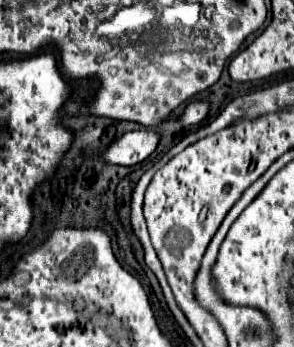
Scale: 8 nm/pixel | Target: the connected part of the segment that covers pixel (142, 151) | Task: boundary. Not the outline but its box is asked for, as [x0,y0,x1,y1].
[102,130,160,166]

